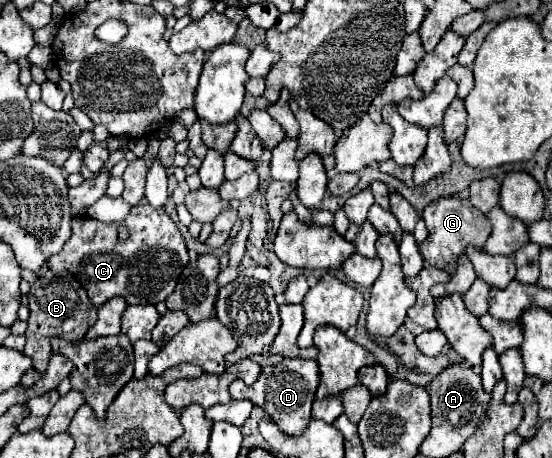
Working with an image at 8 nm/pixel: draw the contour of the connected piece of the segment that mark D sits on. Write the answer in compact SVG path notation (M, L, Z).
M284 358L280 364L262 368L262 374L252 386L246 386L242 380L234 380L230 384L230 396L234 400L250 400L254 406L262 408L280 430L284 430L288 436L298 436L308 428L308 422L312 420L312 402L318 388L318 366L314 360L302 360L302 358Z

